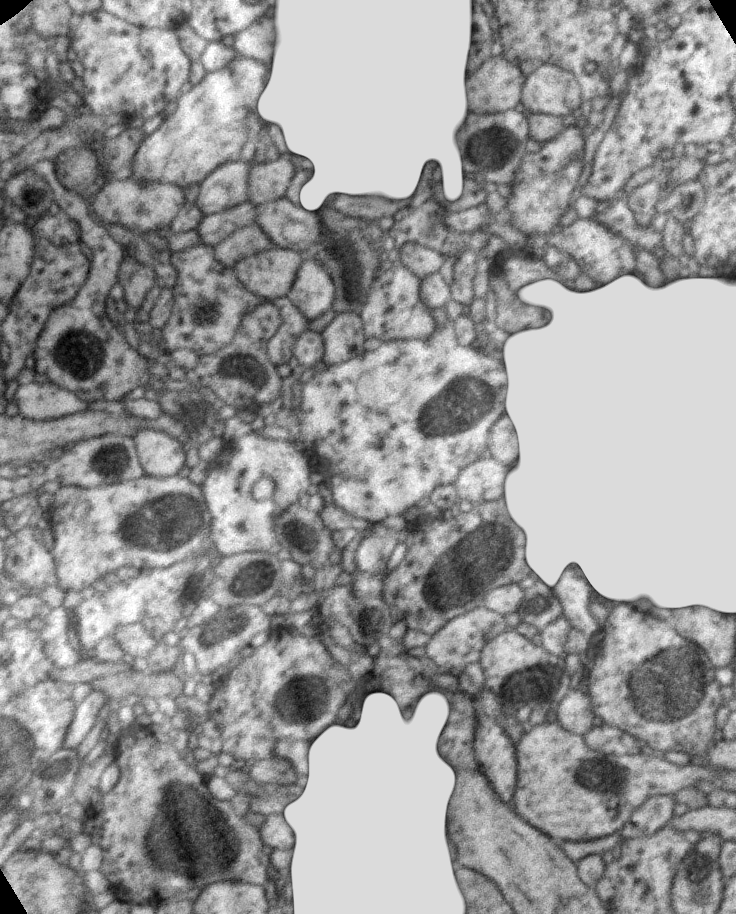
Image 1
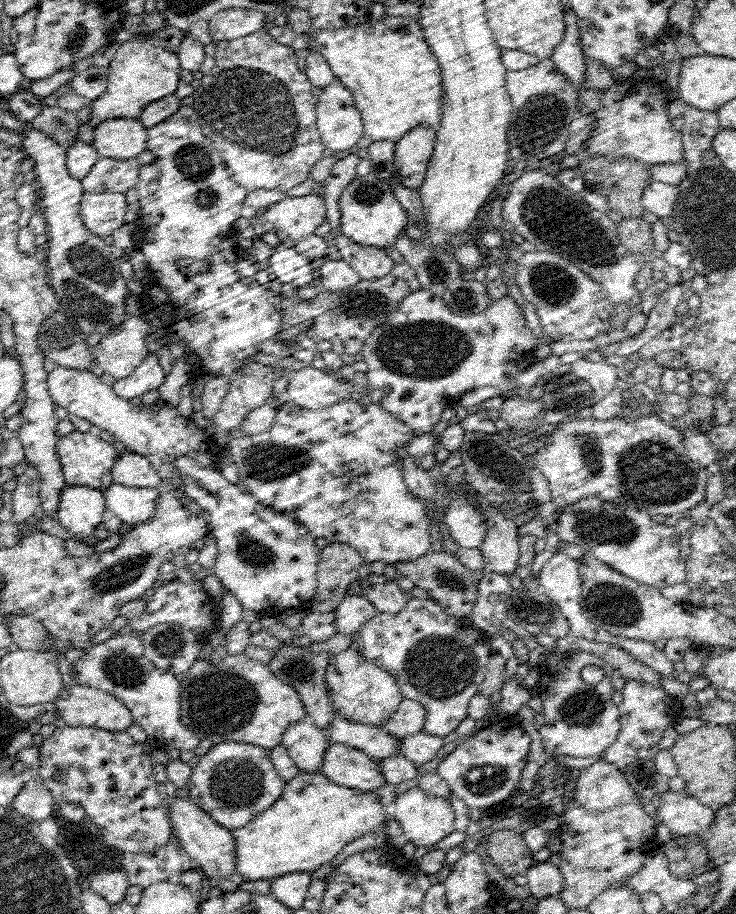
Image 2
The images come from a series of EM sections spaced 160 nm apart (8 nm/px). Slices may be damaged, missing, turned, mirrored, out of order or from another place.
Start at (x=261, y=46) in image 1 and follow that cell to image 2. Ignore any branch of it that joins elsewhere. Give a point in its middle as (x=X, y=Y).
(x=212, y=848)

